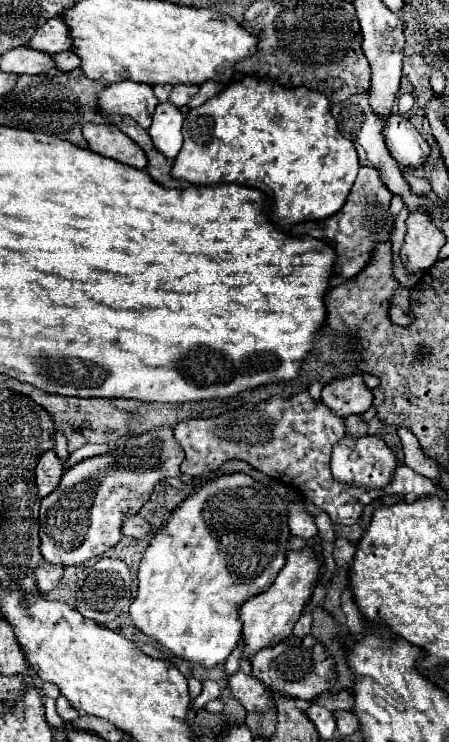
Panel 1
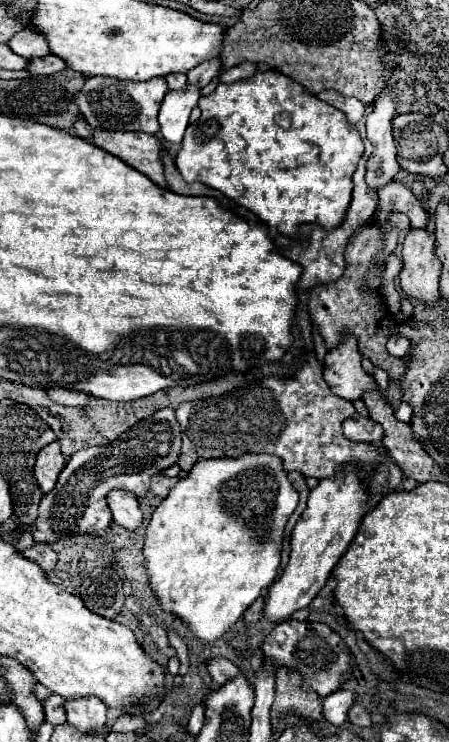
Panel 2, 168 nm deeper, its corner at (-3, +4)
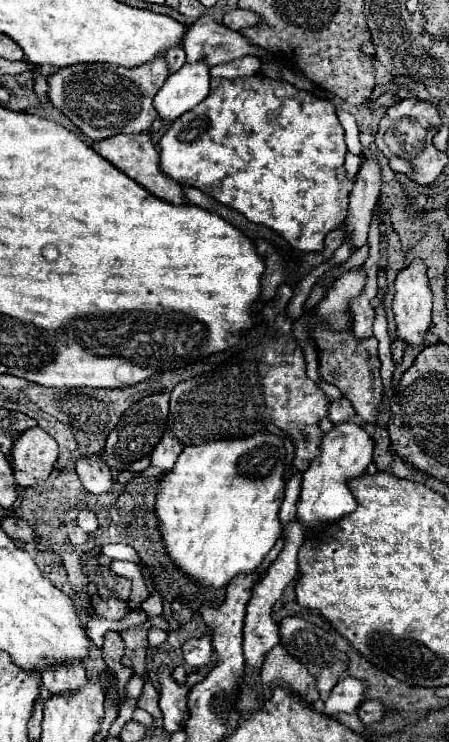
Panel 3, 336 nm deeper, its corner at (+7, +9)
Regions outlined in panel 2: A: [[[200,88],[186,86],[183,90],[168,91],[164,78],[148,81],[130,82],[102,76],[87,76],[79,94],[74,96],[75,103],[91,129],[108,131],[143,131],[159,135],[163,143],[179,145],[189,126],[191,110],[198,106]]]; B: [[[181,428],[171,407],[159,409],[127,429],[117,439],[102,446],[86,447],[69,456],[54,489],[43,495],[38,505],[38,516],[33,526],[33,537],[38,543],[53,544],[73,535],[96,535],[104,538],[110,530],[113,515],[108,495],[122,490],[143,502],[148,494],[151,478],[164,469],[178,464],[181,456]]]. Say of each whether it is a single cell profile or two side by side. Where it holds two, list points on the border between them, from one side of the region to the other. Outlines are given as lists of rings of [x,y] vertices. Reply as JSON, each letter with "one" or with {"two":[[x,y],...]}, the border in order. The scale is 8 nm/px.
{"A":{"two":[[168,91],[162,98],[157,111],[159,134]]},"B":"one"}

